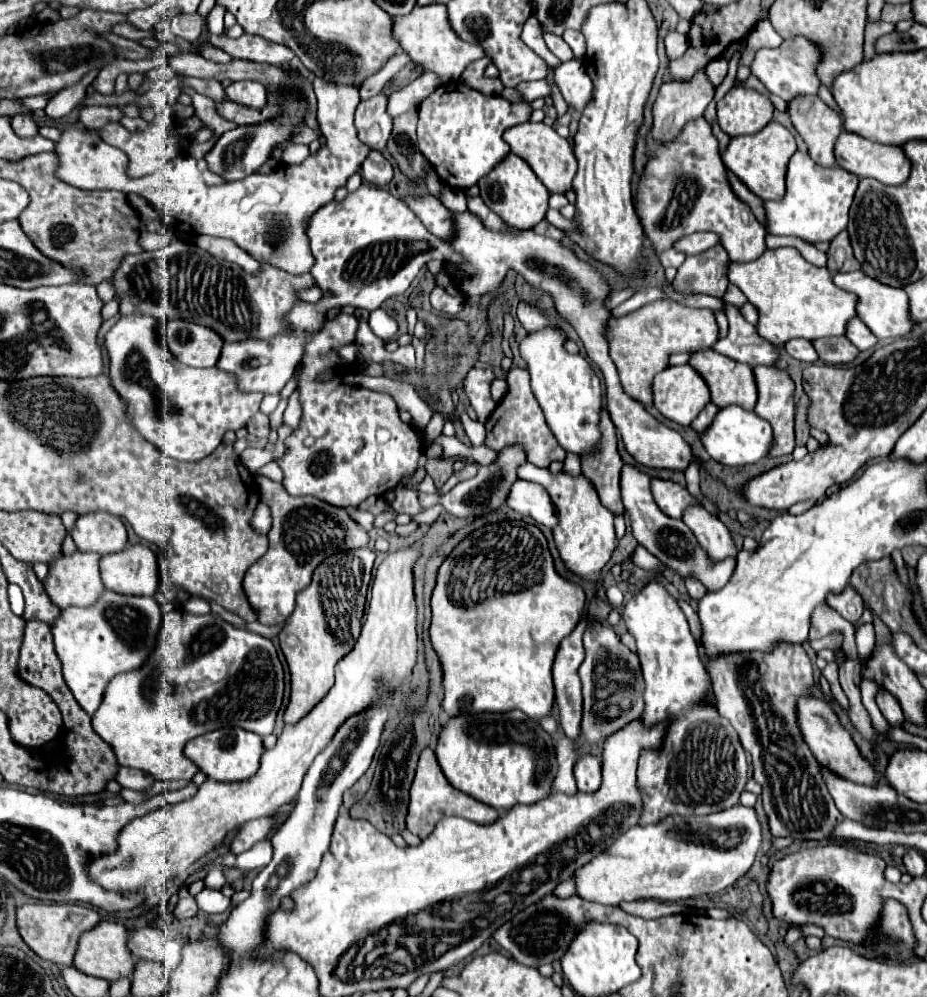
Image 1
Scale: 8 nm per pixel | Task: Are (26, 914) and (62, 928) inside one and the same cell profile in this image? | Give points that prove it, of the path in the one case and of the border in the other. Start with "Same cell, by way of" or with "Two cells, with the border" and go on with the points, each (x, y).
Same cell, by way of (42, 921)

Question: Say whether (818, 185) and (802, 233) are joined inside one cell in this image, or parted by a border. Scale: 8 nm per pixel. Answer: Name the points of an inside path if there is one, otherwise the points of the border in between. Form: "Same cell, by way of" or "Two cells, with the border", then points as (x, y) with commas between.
Same cell, by way of (804, 209)

